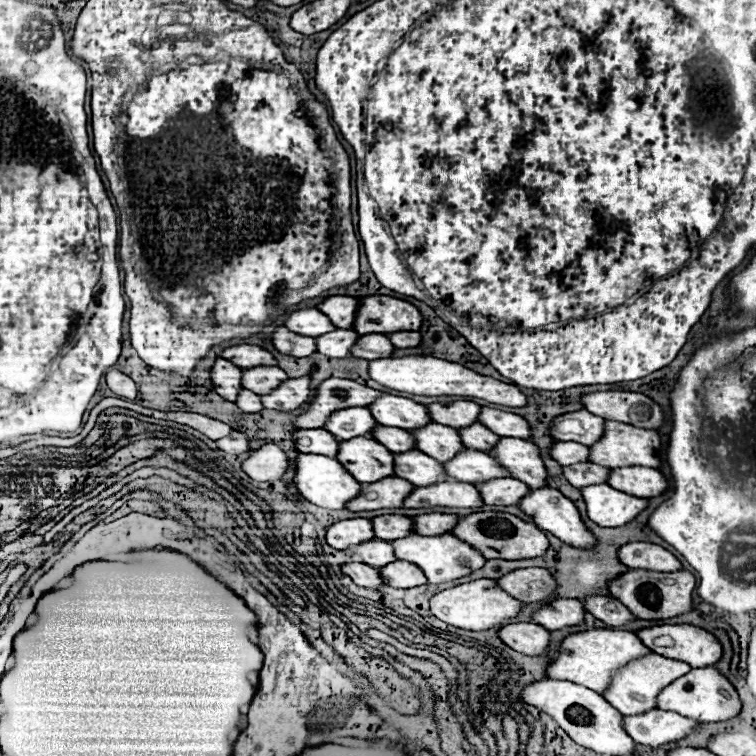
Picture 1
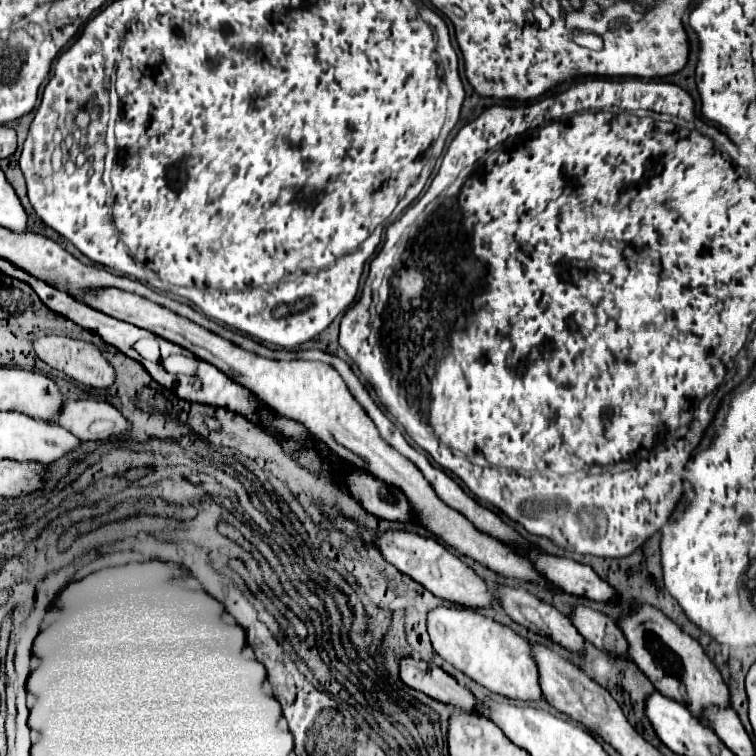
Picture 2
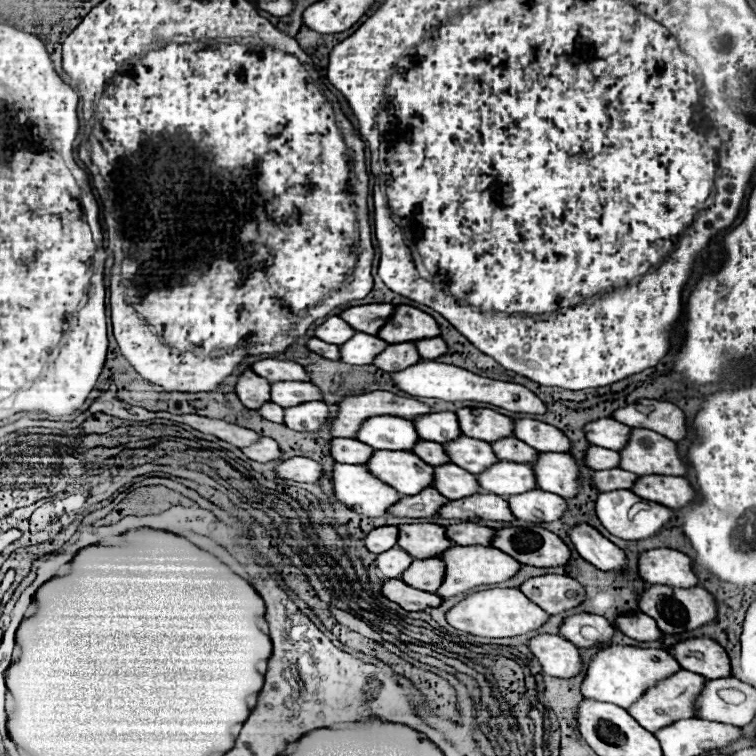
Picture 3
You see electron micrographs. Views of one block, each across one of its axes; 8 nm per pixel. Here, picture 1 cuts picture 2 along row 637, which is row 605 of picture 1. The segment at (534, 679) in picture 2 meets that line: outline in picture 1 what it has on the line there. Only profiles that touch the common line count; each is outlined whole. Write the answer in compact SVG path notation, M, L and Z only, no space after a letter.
M474 580L474 582L466 582L448 590L442 590L438 594L434 594L430 598L430 610L436 618L440 618L442 622L462 628L462 630L474 630L474 632L482 632L494 626L504 626L508 624L510 618L514 618L522 608L522 602L518 602L516 598L510 598L504 590L500 590L500 586L494 580Z

